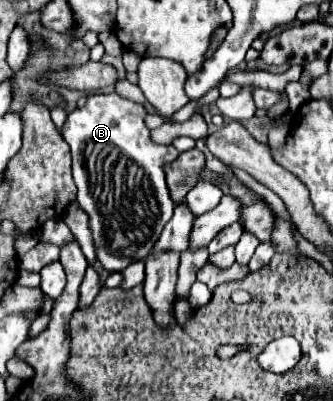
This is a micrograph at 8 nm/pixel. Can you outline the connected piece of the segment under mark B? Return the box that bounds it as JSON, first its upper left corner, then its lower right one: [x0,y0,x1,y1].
[61,93,179,273]

